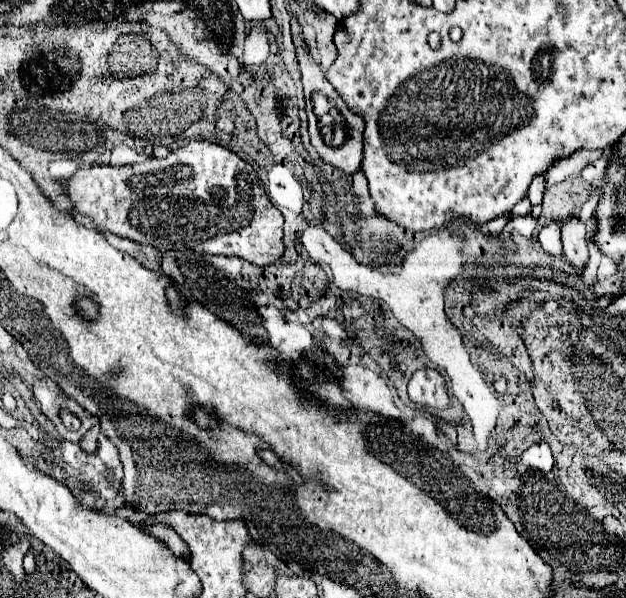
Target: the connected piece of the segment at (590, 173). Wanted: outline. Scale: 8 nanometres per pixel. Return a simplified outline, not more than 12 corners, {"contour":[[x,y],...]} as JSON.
{"contour":[[596,159],[582,169],[582,179],[594,183],[604,173],[608,159]]}

